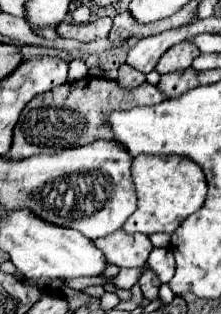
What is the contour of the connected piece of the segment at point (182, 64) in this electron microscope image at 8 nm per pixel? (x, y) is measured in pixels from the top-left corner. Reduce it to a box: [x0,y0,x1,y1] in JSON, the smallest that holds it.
[157,42,201,74]

